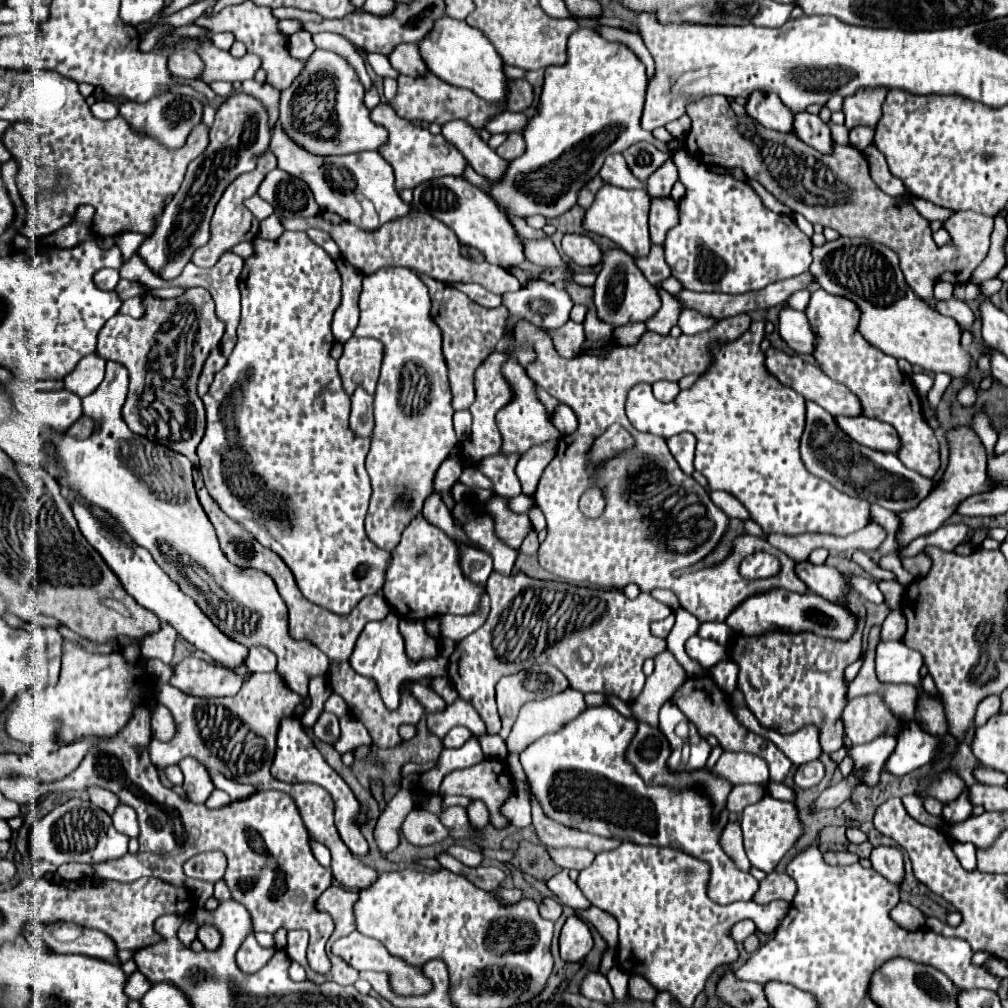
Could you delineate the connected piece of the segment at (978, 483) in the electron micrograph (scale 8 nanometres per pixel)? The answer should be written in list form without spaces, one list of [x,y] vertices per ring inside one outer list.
[[[956,428],[956,430],[948,432],[948,442],[950,442],[950,464],[948,464],[942,480],[938,482],[938,486],[916,508],[910,508],[910,510],[898,514],[898,518],[900,518],[900,530],[896,534],[898,548],[904,548],[904,544],[910,544],[910,540],[940,528],[944,524],[944,520],[954,514],[954,510],[958,508],[958,504],[962,500],[966,500],[974,494],[992,490],[990,478],[986,474],[988,472],[986,470],[986,450],[984,450],[980,438],[970,428]]]

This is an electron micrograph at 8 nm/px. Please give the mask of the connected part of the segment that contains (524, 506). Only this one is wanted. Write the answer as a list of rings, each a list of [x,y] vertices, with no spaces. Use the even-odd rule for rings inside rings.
[[[524,494],[508,500],[508,508],[512,512],[528,512],[530,506],[532,506],[532,500],[530,500],[530,496],[524,496]]]

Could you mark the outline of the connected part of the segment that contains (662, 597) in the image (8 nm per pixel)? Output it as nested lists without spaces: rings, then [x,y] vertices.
[[[652,590],[652,596],[654,596],[656,600],[660,600],[662,604],[670,606],[674,612],[680,608],[680,602],[678,602],[676,594],[674,594],[674,592],[670,592],[670,590]]]

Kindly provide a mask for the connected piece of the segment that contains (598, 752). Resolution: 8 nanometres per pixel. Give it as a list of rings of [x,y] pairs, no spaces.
[[[588,706],[564,728],[534,740],[520,752],[532,792],[546,816],[564,826],[622,842],[680,848],[712,866],[708,896],[714,902],[750,900],[758,890],[758,880],[750,872],[742,872],[722,850],[720,834],[724,824],[714,822],[714,804],[706,790],[702,786],[646,786],[636,768],[626,760],[626,748],[634,738],[636,724],[636,720],[624,718],[612,706]]]

